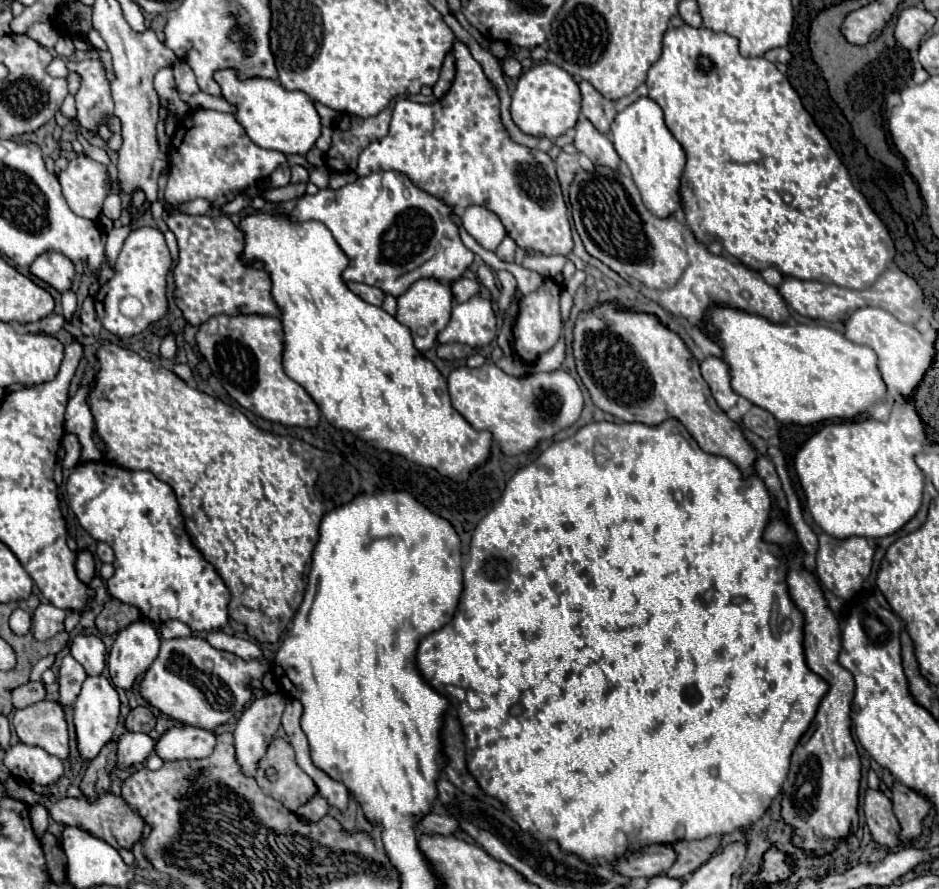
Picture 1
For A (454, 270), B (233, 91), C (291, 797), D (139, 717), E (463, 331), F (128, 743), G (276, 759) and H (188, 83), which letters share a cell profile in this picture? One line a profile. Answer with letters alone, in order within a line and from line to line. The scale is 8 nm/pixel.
A
B
C G
D
E
F
H

